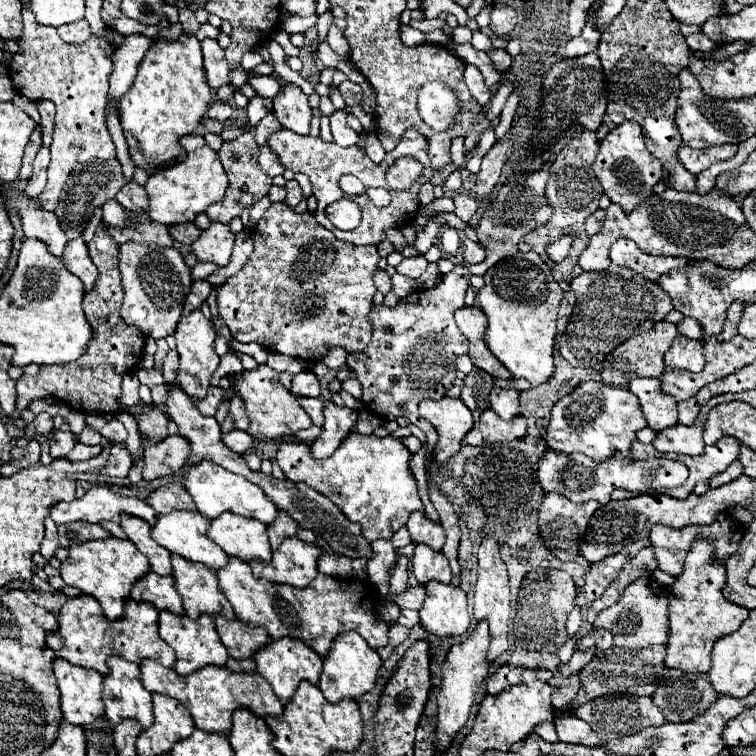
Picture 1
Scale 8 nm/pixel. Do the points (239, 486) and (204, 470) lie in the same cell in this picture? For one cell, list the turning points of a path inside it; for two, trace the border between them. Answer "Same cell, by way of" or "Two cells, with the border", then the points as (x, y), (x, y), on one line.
Same cell, by way of (219, 487)

